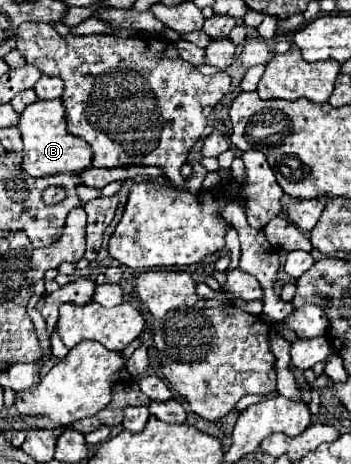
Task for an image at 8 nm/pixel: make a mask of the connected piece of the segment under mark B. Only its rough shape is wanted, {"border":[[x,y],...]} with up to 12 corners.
{"border":[[61,99],[35,101],[17,127],[31,177],[81,173],[93,151],[67,131]]}

